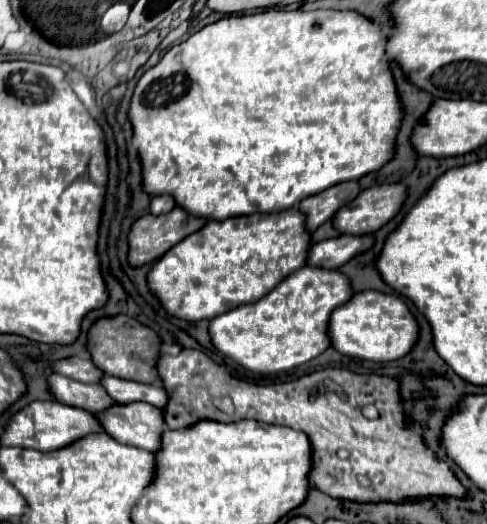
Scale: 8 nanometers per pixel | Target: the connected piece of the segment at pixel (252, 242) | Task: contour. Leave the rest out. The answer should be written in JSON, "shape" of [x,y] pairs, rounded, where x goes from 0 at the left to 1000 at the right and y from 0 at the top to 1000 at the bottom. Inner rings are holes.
{"shape":[[[606,395],[577,406],[520,406],[499,414],[470,414],[462,422],[429,422],[405,445],[380,452],[314,502],[310,517],[302,521],[302,548],[326,571],[335,590],[363,609],[437,609],[470,590],[483,590],[487,582],[536,571],[593,521],[618,513],[626,506],[634,468],[639,456],[626,441],[622,406],[614,406]]]}

